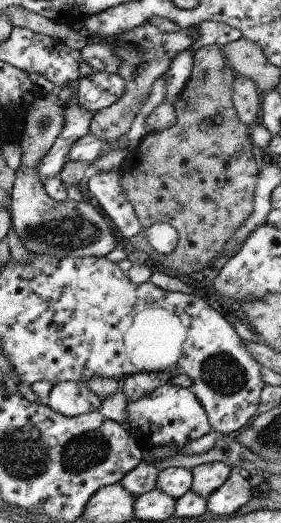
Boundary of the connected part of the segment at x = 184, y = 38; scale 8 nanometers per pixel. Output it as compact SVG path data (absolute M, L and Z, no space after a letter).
M149 21L136 29L130 29L128 33L115 37L90 34L86 39L86 45L98 43L98 41L112 45L114 55L118 55L118 59L120 59L120 67L116 73L124 79L124 85L126 85L126 91L122 93L122 97L107 109L94 112L92 121L90 121L89 132L94 133L98 139L110 143L110 141L117 141L121 136L128 134L136 113L138 114L140 107L150 96L153 84L167 73L172 59L180 51L192 46L194 37L188 31L164 33L164 31L160 31L157 21Z

